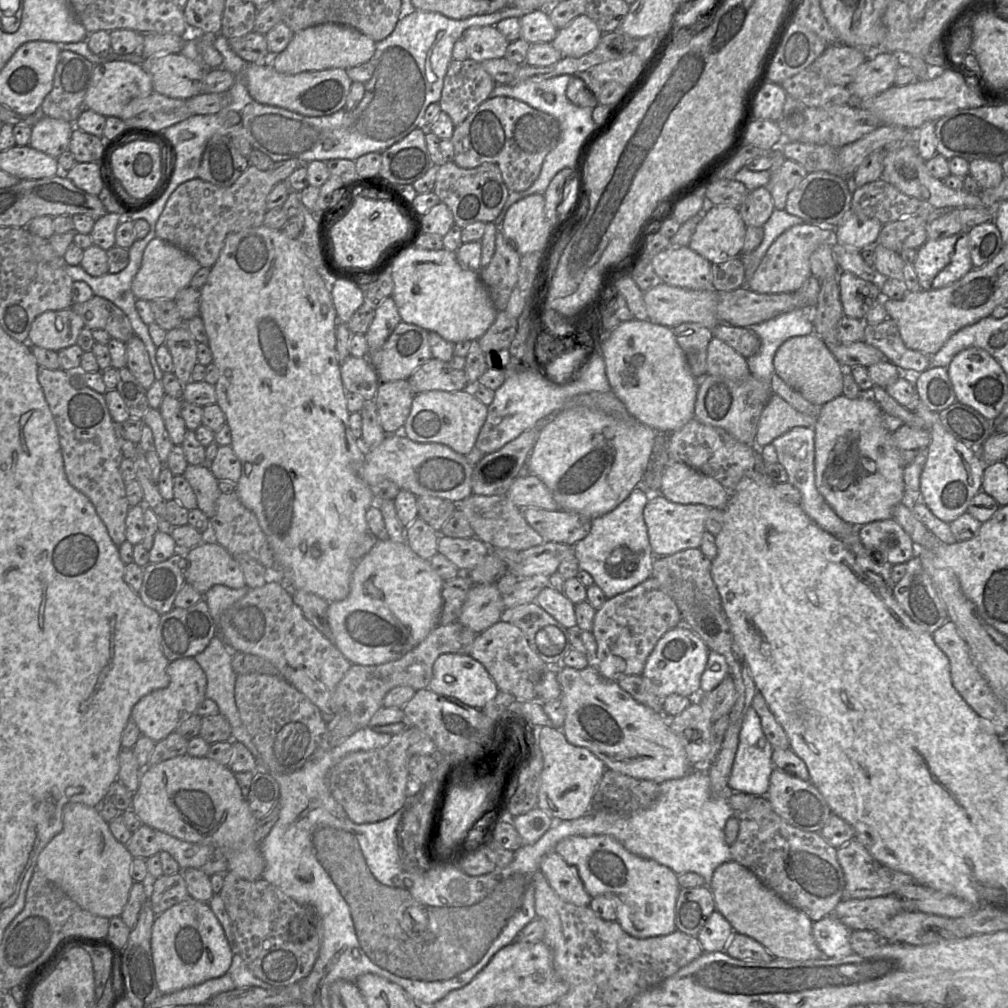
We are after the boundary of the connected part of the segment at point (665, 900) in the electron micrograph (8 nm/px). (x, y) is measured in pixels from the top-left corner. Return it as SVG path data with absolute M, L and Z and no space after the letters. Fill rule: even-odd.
M609 835L570 836L556 845L555 852L577 869L592 898L603 895L611 899L617 922L629 935L645 939L676 931L675 906L680 886L678 876L669 867L632 854Z

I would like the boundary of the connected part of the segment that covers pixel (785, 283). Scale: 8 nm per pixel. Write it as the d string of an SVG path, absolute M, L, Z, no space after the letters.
M808 223L792 226L783 232L769 247L752 278L745 286L753 292L780 294L798 292L812 275L810 256L821 244L837 242L837 226L818 226Z

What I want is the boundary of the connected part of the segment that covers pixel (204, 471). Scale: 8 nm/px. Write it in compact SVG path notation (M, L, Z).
M188 464L182 475L194 491L197 508L211 519L215 514L215 501L221 493L218 489L218 480L205 464Z

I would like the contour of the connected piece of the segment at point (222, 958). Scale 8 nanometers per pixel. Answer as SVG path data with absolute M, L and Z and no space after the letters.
M193 898L156 916L152 927L151 951L160 994L173 993L223 976L233 957L224 930L208 903Z

